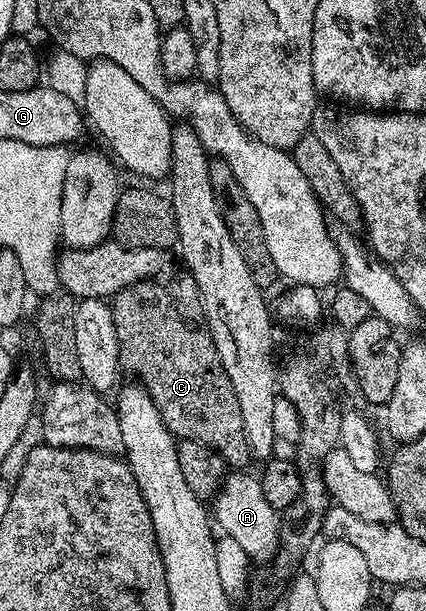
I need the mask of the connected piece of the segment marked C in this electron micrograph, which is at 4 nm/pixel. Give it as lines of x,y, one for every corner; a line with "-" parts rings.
183,276
175,282
162,282
166,280
147,280
145,282
137,282
128,288
124,288
120,293
114,295
112,299
111,312
112,319
115,320
116,336
119,344
118,364
123,371
126,370
130,374
135,374
137,381
148,392
148,396
152,396
152,404
156,404
156,408
160,412
160,420
164,420
164,424
169,428
170,433
175,439
196,440
200,444
216,450
220,457
226,461
227,467
242,468
246,461
251,461
252,455
248,448
248,440
244,434
244,420
240,417
240,404
236,401
236,392
232,392
232,380
228,380
228,372
224,372
224,364
220,364
220,352
216,352
216,344
212,340
212,332
210,325
206,323
206,313
204,312
204,304
200,300
200,288
196,288
193,278

